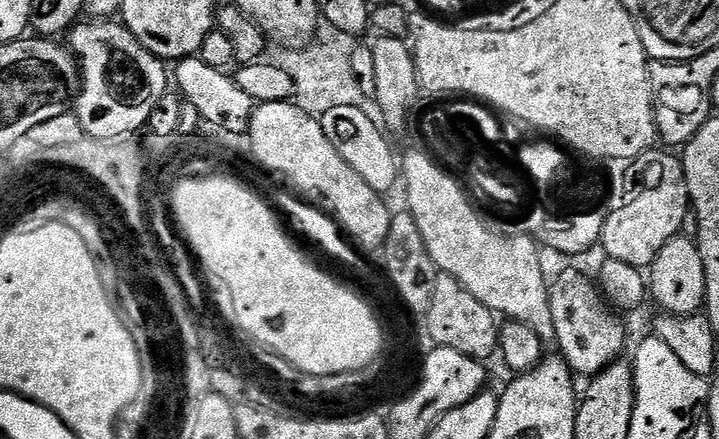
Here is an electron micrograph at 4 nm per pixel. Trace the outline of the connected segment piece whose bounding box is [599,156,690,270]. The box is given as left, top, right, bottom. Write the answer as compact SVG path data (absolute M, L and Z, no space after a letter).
M668 156L660 164L660 177L649 188L641 187L634 201L606 220L599 243L604 246L604 256L609 260L626 262L641 270L651 269L662 254L662 246L683 233L683 224L690 215L688 183L684 165L679 159Z

